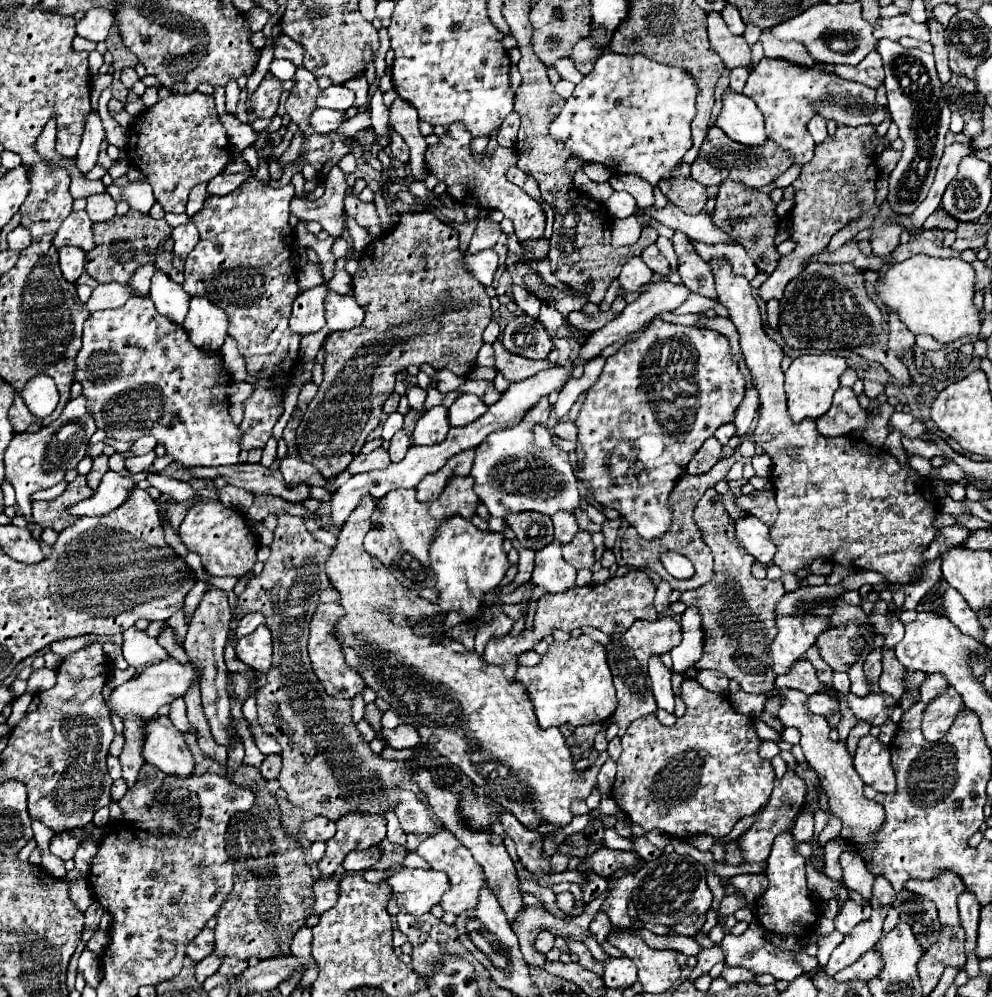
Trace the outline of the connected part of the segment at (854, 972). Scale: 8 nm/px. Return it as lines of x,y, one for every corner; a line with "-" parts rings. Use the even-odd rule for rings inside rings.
868,951
862,959
858,959
854,965
848,965
840,973
834,975
836,981
850,981
850,979
860,979
860,981
870,981
878,977
882,971
882,957
880,951

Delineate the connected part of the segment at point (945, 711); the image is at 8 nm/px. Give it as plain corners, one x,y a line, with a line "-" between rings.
952,687
938,699
934,699
924,711
924,721
922,721
924,737
928,741
938,741
942,735
946,735
962,707
964,703

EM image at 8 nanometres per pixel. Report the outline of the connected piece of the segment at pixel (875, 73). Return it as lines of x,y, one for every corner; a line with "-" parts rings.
872,51
872,55
868,55
862,63
858,63
856,67
850,65
838,65
836,73
844,79
852,79
852,81
860,81
872,89
884,85
884,69
882,69
882,59
876,51

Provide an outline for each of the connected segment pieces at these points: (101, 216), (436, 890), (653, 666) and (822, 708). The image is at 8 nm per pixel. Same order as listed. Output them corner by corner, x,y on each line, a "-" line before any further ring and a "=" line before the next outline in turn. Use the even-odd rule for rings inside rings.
102,193
102,195
92,195
88,197
88,207
86,207
86,213
90,215
90,219
94,223
106,223
114,217
116,213
116,203
112,203
110,195
108,193
=
394,865
388,885
394,889
392,899
400,907
408,909
412,915
424,915
434,905
440,903
442,895
450,889
450,879
446,873
434,869
406,869
=
652,657
650,659
650,667
648,667
650,679
652,679
652,691
656,697
656,703
660,709
666,709
668,713
674,713
674,691
670,685
672,673
670,669
666,669
660,661
660,657
=
814,693
808,697
808,711
816,713
816,715
834,715
838,709
838,703
834,699
830,699
826,693

